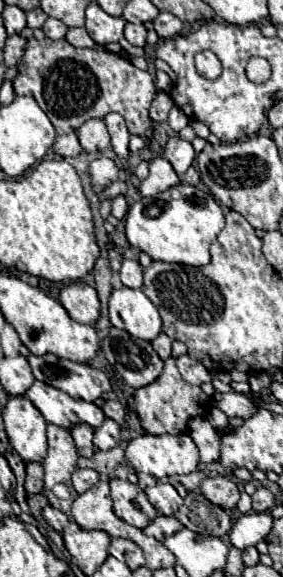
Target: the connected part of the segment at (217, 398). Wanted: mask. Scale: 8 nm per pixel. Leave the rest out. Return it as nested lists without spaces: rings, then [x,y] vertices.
[[[215,393],[213,395],[213,403],[227,415],[227,417],[251,417],[253,415],[253,407],[249,397],[241,395],[241,393]]]

